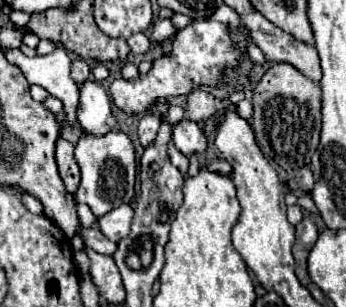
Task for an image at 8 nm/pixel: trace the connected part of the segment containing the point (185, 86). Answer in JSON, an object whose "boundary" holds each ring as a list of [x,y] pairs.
{"boundary":[[[201,19],[189,23],[173,37],[173,55],[163,55],[157,59],[147,75],[139,75],[135,81],[115,79],[109,85],[113,103],[129,115],[145,115],[157,99],[169,99],[179,95],[189,95],[197,85],[219,85],[219,79],[227,67],[239,63],[241,53],[235,49],[231,33],[223,23]]]}

